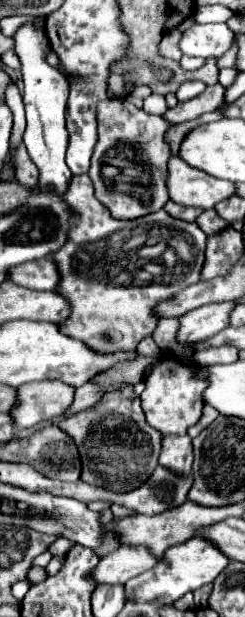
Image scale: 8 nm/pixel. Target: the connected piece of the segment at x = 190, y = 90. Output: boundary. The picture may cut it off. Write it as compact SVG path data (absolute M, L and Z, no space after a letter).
M187 81L187 83L183 83L183 85L177 89L177 97L179 97L179 101L189 101L189 99L193 99L195 95L199 95L205 87L207 87L207 85L201 83L201 81Z

